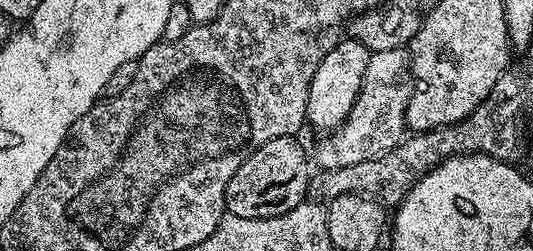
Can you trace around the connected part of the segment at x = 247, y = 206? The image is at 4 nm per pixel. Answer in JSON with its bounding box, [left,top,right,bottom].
[224,137,308,219]

